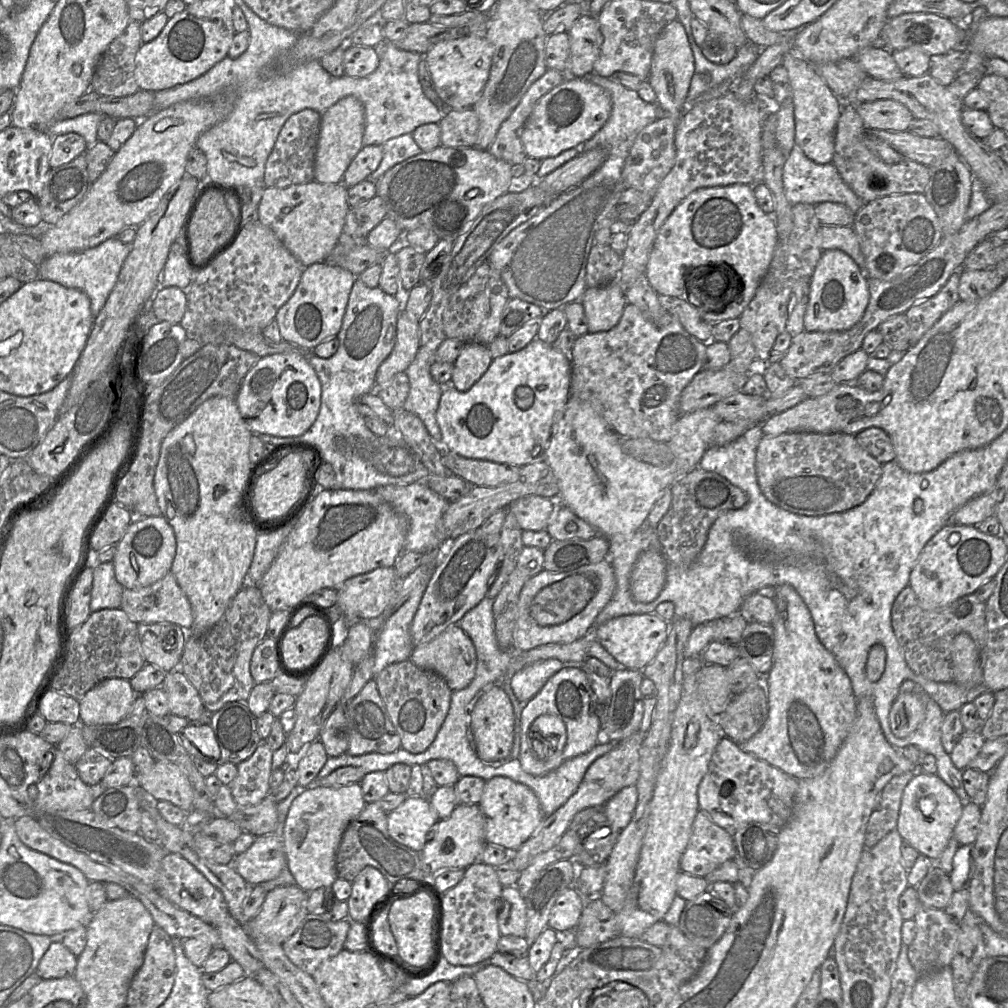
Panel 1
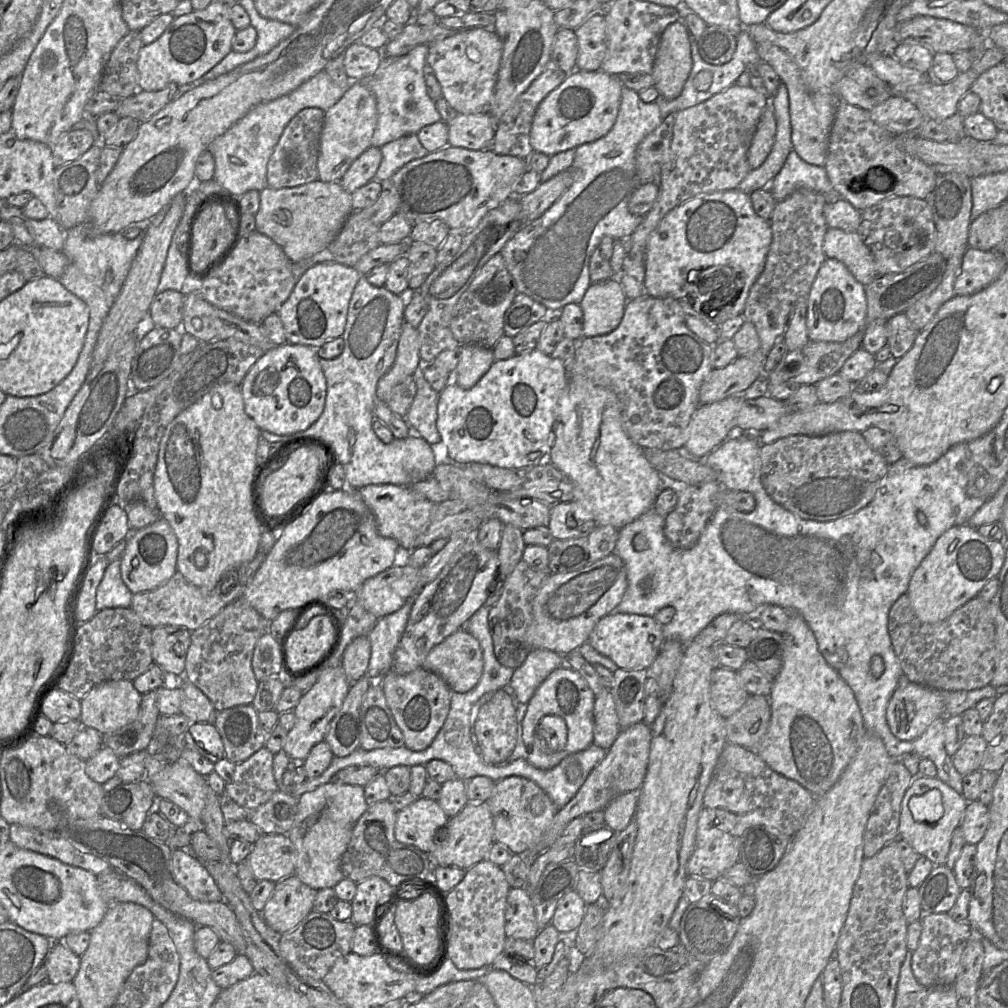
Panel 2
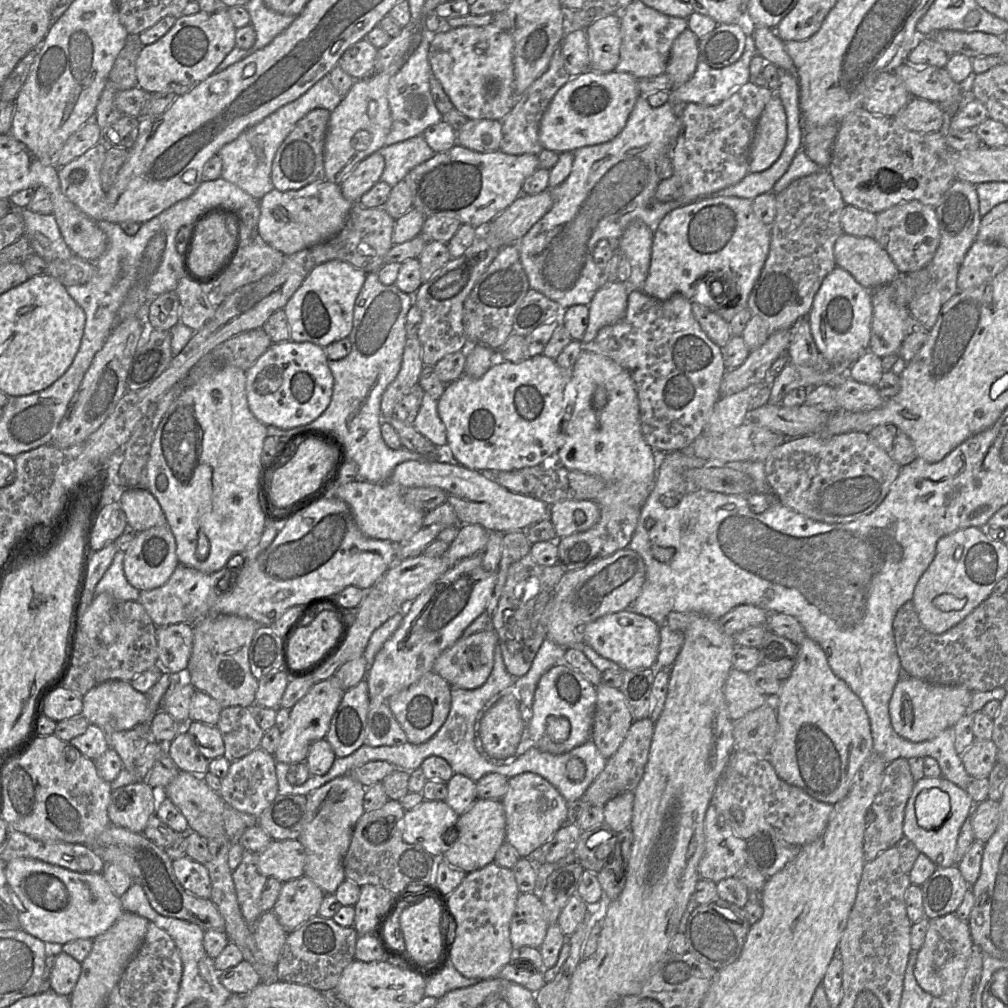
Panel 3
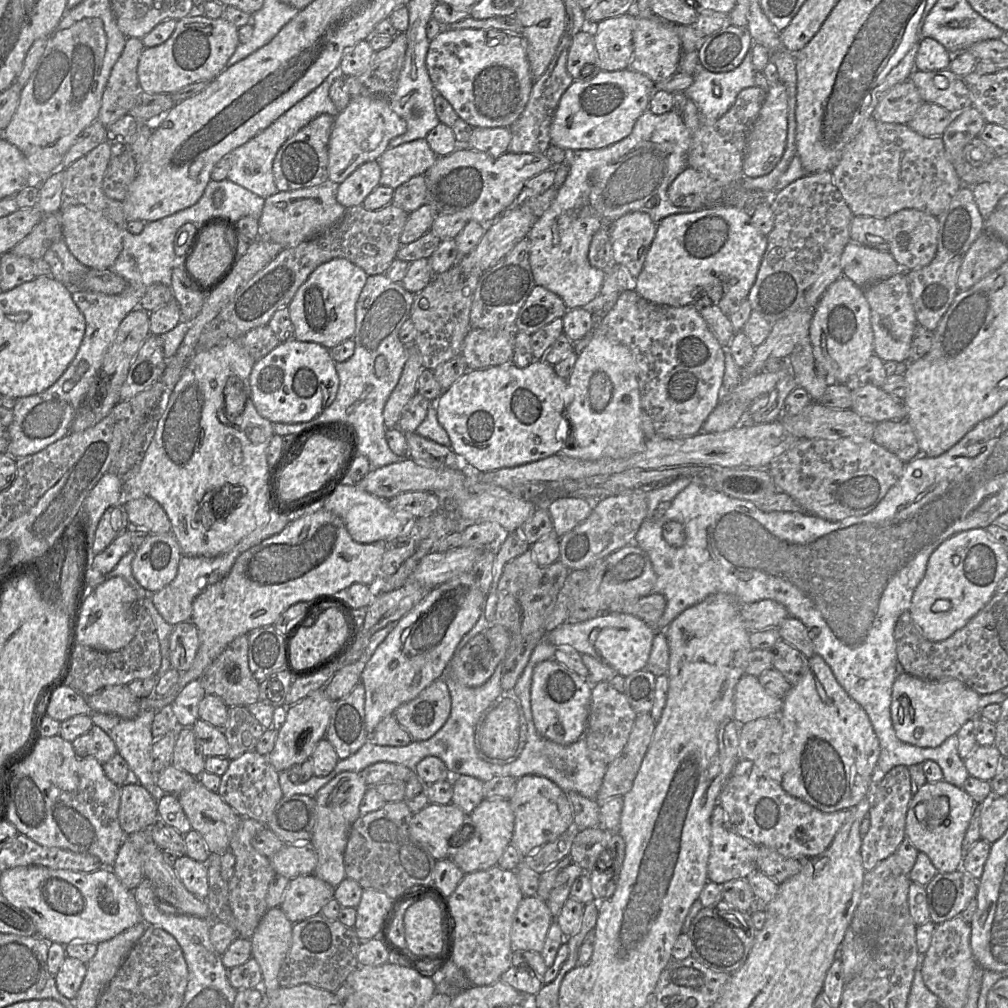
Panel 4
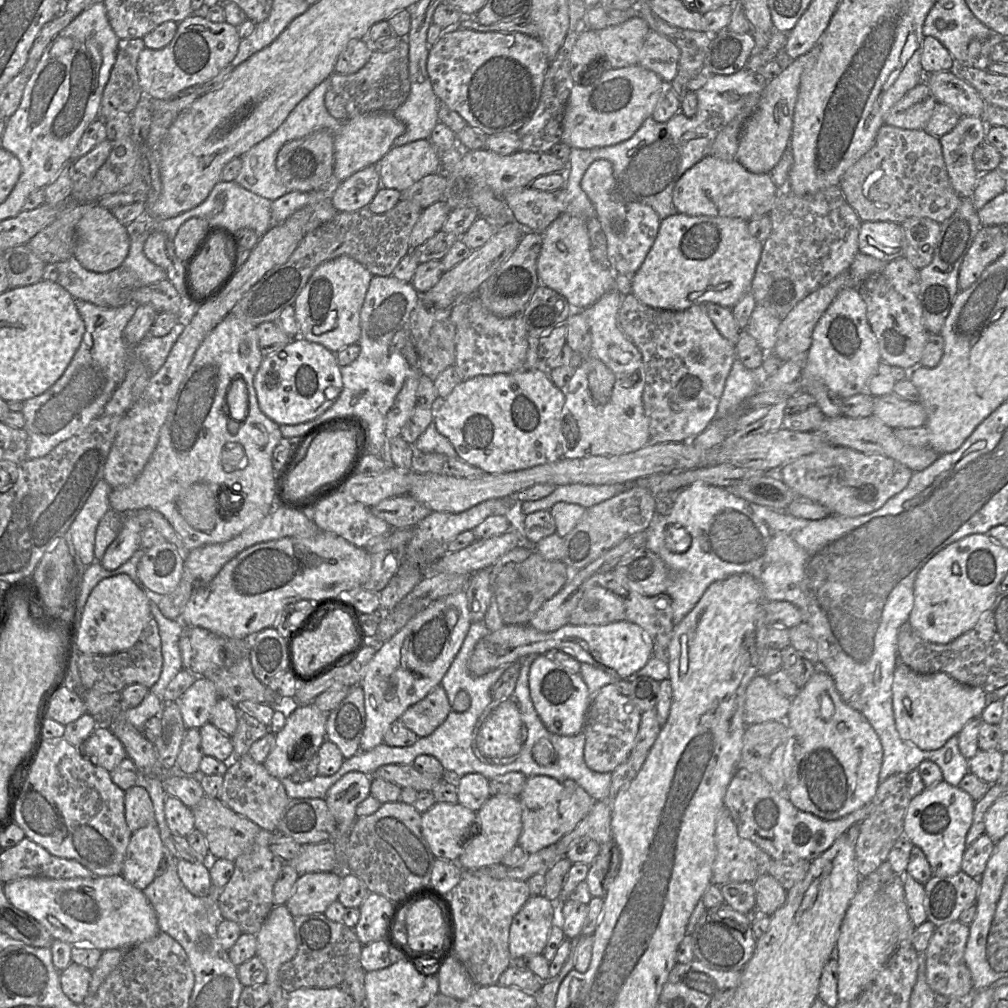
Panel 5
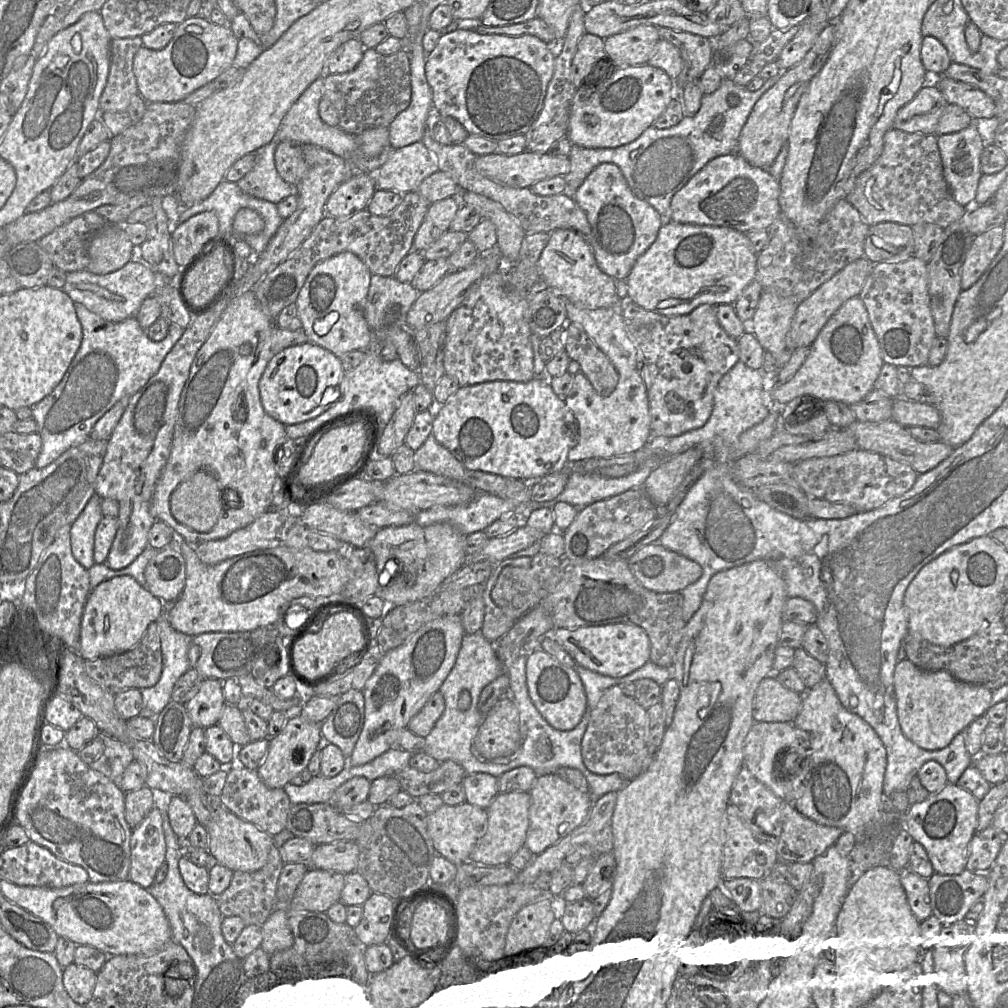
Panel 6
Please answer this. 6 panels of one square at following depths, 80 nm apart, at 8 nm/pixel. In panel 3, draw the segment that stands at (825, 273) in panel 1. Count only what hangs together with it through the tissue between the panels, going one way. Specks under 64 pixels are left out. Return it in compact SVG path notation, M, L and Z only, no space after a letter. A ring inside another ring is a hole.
M836 266L823 280L817 291L808 321L819 353L829 362L855 362L869 350L873 308L871 292L853 276Z

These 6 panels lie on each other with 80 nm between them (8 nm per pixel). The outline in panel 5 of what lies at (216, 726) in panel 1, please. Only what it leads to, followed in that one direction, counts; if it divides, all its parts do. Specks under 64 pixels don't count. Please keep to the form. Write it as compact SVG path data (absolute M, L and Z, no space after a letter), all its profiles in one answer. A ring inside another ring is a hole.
M236 706L237 728L230 737L234 756L247 755L250 746L263 737L268 731L268 726L257 720L255 717Z

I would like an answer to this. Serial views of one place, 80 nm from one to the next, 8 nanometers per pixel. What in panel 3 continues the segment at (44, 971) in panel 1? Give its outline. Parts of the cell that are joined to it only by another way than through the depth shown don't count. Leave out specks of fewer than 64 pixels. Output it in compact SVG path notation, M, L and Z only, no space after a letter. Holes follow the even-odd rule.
M61 951L49 976L50 989L56 994L69 997L80 977L82 965L70 955Z

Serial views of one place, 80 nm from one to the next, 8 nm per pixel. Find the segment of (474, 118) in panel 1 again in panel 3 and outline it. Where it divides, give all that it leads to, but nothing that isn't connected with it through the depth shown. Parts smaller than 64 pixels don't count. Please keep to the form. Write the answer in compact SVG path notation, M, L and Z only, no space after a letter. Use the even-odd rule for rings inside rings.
M469 120L456 134L457 144L467 149L489 153L498 151L502 140L502 125L498 120Z

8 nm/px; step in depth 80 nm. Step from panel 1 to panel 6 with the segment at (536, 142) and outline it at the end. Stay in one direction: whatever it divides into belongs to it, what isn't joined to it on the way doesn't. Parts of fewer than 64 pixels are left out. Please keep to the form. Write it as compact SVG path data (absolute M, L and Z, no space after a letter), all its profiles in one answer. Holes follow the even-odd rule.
M649 64L614 68L603 82L596 80L576 88L573 98L567 137L572 144L586 148L616 148L636 140L666 110L675 97L674 81L668 74Z

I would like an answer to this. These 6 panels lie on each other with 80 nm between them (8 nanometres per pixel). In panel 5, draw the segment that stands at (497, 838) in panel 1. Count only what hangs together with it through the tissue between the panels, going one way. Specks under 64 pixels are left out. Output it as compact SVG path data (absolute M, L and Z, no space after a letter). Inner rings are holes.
M543 775L527 777L518 796L521 805L522 830L518 845L527 853L533 854L558 842L570 833L584 818L575 797L563 783Z

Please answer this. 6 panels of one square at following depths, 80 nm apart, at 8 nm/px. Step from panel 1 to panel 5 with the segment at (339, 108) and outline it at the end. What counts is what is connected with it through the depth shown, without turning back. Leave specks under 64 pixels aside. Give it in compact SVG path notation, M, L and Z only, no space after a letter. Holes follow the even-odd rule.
M371 113L347 117L346 120L341 121L341 127L333 138L334 178L342 182L361 169L375 165L393 147L393 141L405 131L406 125L393 113Z

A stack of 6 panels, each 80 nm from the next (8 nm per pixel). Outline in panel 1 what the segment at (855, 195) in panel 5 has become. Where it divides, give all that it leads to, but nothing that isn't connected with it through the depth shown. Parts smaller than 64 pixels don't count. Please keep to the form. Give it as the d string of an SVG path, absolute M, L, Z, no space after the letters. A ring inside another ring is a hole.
M842 103L836 126L831 162L842 180L864 203L892 195L924 193L930 179L929 168L907 158L902 158L896 163L887 163L868 149L862 142L866 127L854 106L852 103Z

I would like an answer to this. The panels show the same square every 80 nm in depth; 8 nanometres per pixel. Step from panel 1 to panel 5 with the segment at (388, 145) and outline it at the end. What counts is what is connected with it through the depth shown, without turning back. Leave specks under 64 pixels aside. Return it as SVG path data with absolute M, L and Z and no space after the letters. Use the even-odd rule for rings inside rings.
M429 139L392 147L375 164L381 187L403 192L424 176L439 172L438 150Z

